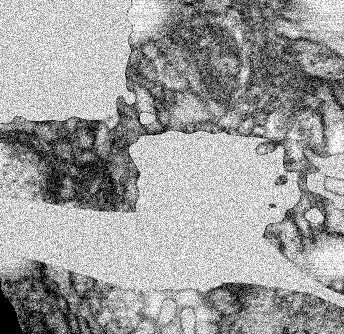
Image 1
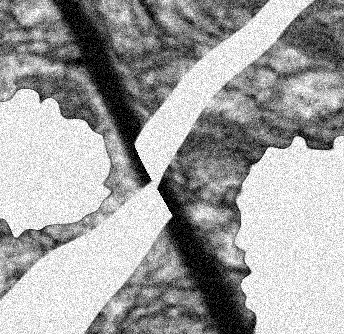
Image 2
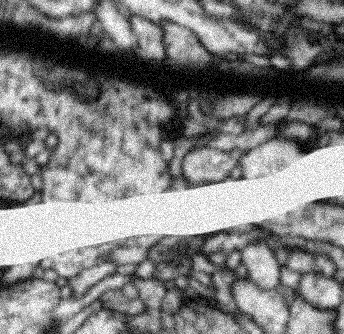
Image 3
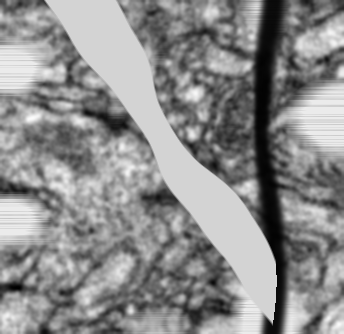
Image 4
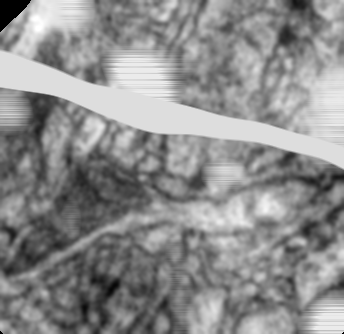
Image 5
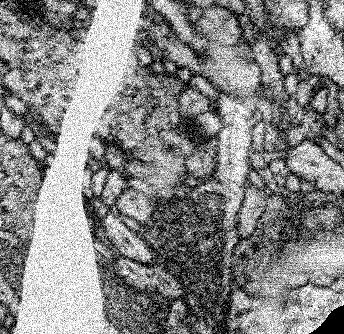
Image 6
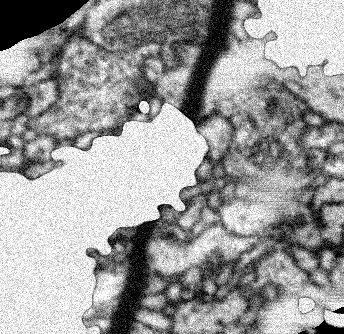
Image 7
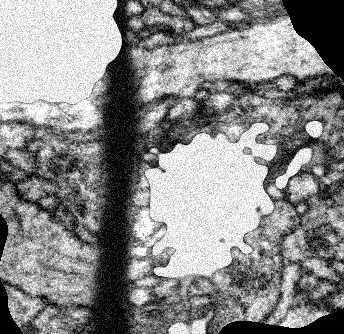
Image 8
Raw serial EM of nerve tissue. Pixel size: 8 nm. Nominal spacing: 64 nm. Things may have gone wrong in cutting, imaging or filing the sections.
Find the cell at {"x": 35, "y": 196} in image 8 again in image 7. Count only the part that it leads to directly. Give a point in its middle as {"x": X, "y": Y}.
{"x": 318, "y": 137}

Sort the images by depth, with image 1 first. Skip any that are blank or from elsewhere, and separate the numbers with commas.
1, 2, 3, 4, 5, 6, 7, 8

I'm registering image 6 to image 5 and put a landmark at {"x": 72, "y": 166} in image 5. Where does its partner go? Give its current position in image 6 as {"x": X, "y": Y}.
{"x": 154, "y": 260}

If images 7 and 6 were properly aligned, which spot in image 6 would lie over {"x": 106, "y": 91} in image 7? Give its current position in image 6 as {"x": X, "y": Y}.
{"x": 25, "y": 195}

